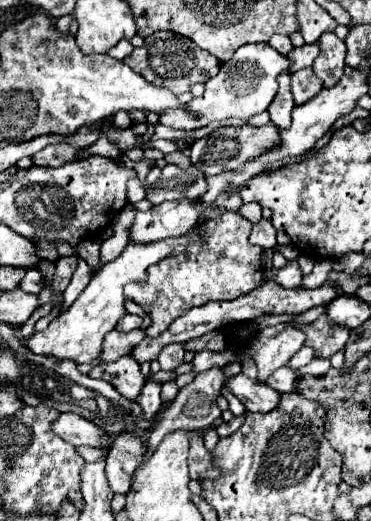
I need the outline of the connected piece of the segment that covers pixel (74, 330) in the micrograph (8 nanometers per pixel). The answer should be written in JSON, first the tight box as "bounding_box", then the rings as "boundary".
{"bounding_box":[26,221,204,363],"boundary":[[[198,221],[188,233],[184,233],[180,237],[170,237],[170,239],[162,239],[156,243],[128,243],[126,249],[114,261],[106,263],[92,275],[88,287],[78,295],[78,299],[66,311],[62,311],[48,325],[46,331],[34,333],[30,339],[26,339],[30,349],[34,353],[54,355],[58,359],[72,359],[76,363],[96,361],[102,353],[104,335],[108,331],[112,331],[116,327],[116,323],[126,315],[124,303],[128,301],[128,297],[124,295],[124,285],[130,281],[138,281],[140,285],[144,285],[144,281],[148,279],[146,271],[150,265],[154,265],[166,257],[186,253],[192,243],[202,245],[204,237],[200,235],[200,229],[202,229],[202,221]]]}

